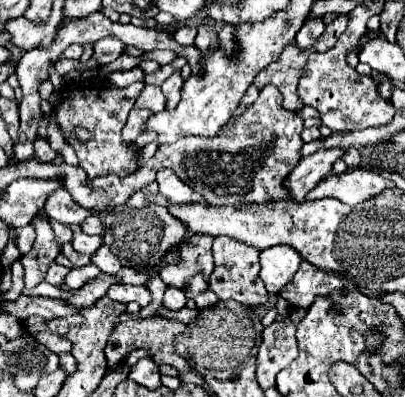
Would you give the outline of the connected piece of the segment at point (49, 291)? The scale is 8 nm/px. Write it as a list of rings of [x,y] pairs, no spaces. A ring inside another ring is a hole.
[[[43,281],[32,289],[24,288],[22,294],[27,296],[45,296],[51,298],[65,299],[75,294],[75,290],[62,291],[53,285]]]

